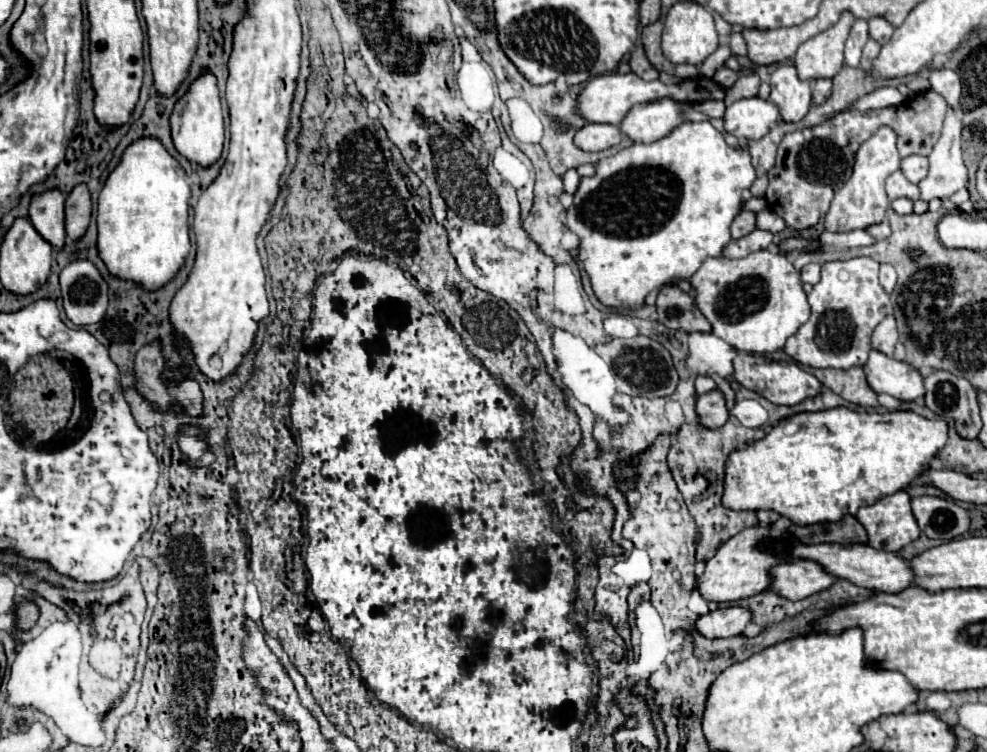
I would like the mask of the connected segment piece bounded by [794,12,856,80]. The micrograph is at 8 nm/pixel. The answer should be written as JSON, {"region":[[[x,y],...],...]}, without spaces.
{"region":[[[844,12],[834,26],[812,36],[798,48],[794,66],[802,80],[834,78],[840,72],[844,64],[844,42],[854,20],[850,12]]]}

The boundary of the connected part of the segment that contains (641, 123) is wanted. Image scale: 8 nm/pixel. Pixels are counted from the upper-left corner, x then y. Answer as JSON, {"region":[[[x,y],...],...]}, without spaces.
{"region":[[[662,98],[630,108],[624,122],[620,122],[620,130],[632,142],[648,144],[668,136],[682,122],[684,118],[678,104],[672,98]]]}

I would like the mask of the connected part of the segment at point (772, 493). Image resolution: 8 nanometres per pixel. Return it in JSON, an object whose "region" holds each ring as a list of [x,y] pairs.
{"region":[[[832,408],[822,412],[800,412],[780,420],[762,440],[754,440],[744,450],[734,450],[724,468],[722,506],[730,510],[774,510],[798,526],[818,522],[838,522],[844,514],[856,514],[860,506],[874,504],[906,488],[922,474],[936,452],[948,440],[948,424],[944,420],[926,420],[914,412],[866,414],[848,408]]]}

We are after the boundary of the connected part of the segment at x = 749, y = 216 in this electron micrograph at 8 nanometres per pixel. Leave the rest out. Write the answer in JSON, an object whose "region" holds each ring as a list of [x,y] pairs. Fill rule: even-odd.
{"region":[[[742,210],[742,212],[734,218],[734,222],[732,222],[732,226],[730,226],[730,232],[732,232],[732,238],[742,238],[742,236],[750,234],[754,228],[756,228],[756,216],[754,216],[754,212]]]}

